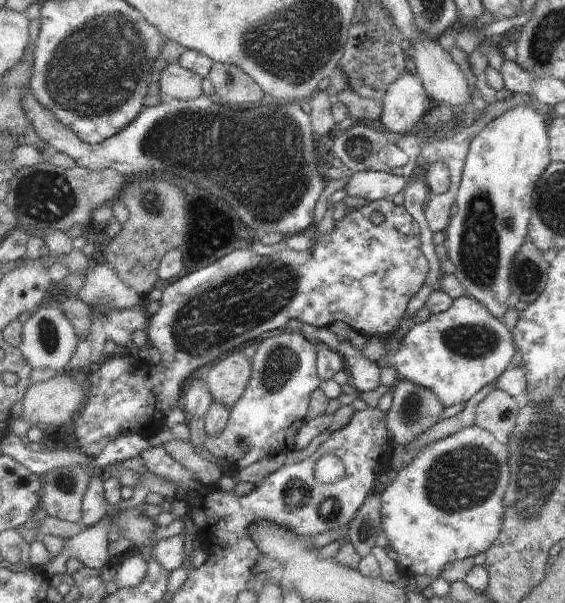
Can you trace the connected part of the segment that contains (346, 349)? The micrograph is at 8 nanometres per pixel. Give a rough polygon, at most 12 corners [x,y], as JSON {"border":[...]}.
{"border":[[328,328],[314,337],[345,356],[351,383],[370,393],[382,385],[380,366]]}

